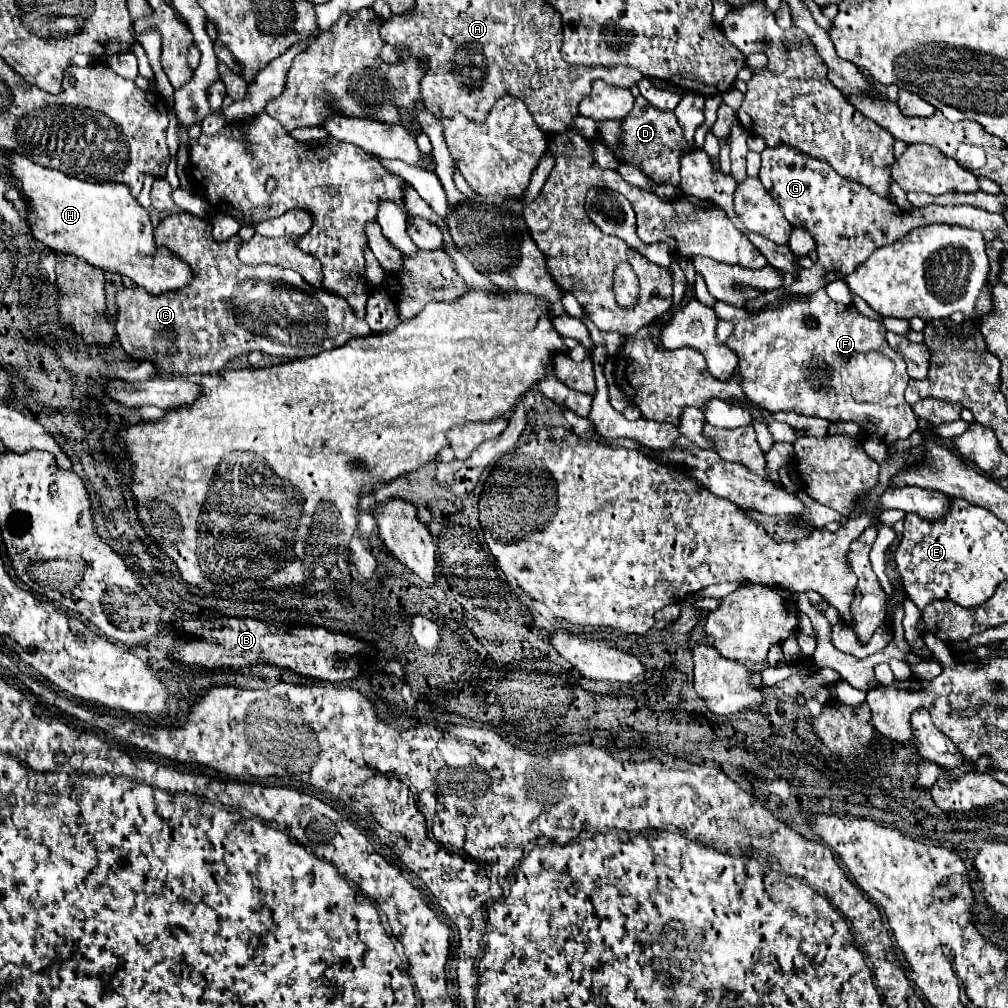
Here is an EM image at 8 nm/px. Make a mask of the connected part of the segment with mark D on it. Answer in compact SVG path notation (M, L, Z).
M637 97L633 111L623 121L623 141L625 149L621 153L621 159L625 163L637 165L645 175L649 175L657 183L669 183L675 187L679 185L681 157L693 149L689 147L689 143L685 143L683 131L673 111L661 111L653 107L647 99Z

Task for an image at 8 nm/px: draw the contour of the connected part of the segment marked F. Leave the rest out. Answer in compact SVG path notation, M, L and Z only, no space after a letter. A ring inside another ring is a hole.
M819 289L819 291L811 293L807 303L781 305L781 307L775 307L771 311L757 313L757 315L753 315L747 321L733 321L733 325L735 325L735 331L727 339L727 345L737 351L737 355L739 355L739 371L741 371L741 377L743 377L743 389L745 389L747 397L753 403L757 403L759 407L763 407L767 411L795 411L795 413L803 413L803 415L817 415L817 417L823 417L827 421L855 421L855 423L861 423L865 427L873 427L875 425L875 435L881 441L885 441L887 445L893 445L899 439L909 439L911 433L917 429L917 419L913 415L913 409L911 409L909 403L905 403L905 387L909 383L909 375L905 371L905 361L901 359L901 355L897 351L893 351L889 347L889 343L885 339L885 327L879 321L873 321L873 319L861 315L853 305L841 305L841 303L831 301L827 297L825 289ZM809 319L815 321L815 327L807 325Z

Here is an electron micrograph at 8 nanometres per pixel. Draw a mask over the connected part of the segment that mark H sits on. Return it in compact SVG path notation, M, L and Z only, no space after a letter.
M9 155L9 161L11 161L9 173L19 181L19 189L29 201L31 211L35 211L35 219L31 221L33 235L53 251L77 255L101 271L125 275L153 295L181 289L193 281L193 271L185 261L177 259L173 251L169 251L167 247L157 247L147 209L143 209L137 203L129 187L125 187L125 183L87 183L69 177L57 169L41 167L31 159L27 159L25 155Z

